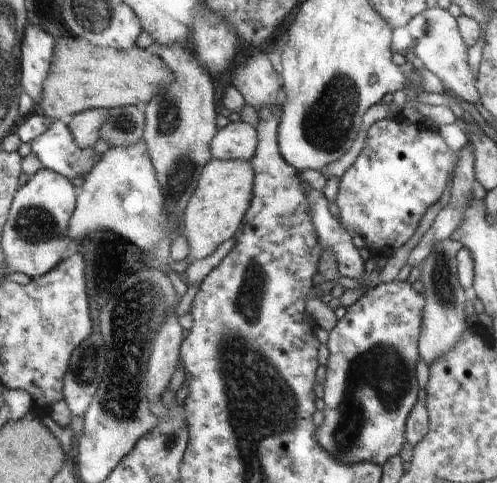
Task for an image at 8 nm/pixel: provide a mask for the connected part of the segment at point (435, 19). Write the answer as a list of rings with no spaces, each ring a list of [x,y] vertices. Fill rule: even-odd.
[[[427,8],[416,14],[406,24],[405,29],[414,40],[412,48],[416,54],[416,62],[434,73],[441,80],[444,90],[475,106],[480,103],[480,96],[475,88],[476,79],[470,70],[467,47],[460,35],[457,18],[454,18],[448,10]]]

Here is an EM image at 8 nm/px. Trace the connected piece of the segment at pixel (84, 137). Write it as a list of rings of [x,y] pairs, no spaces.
[[[90,109],[65,119],[76,144],[82,149],[93,148],[100,139],[100,126],[103,124],[104,109]]]

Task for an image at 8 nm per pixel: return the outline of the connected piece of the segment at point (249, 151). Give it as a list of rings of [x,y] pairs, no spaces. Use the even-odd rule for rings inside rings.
[[[232,118],[227,126],[220,128],[210,142],[213,158],[220,160],[251,161],[257,148],[257,128],[237,118]]]

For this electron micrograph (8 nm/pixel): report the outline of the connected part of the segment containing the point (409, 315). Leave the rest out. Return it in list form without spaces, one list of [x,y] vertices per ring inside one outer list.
[[[402,280],[381,283],[364,293],[346,314],[337,320],[328,339],[328,363],[324,380],[324,422],[316,428],[318,446],[344,464],[370,462],[380,467],[386,460],[399,455],[405,443],[405,425],[408,414],[416,406],[420,387],[416,378],[419,360],[418,338],[422,330],[424,296],[411,284]]]

